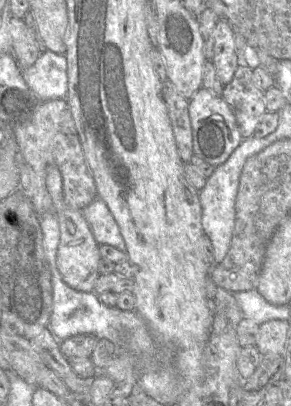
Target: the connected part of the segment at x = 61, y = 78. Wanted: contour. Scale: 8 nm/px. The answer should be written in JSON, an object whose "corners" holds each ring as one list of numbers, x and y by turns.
{"corners":[[47,49,41,52,32,66,22,69,22,74,27,85,38,98,65,99,68,91,65,54]]}

